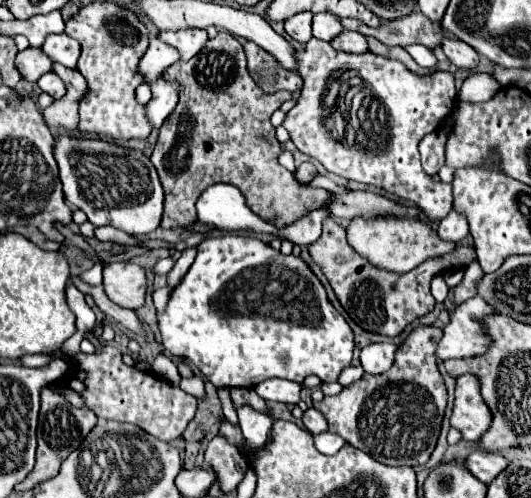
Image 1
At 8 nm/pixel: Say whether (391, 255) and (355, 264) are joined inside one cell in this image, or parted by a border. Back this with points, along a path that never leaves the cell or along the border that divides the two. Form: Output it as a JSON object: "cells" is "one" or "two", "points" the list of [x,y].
{"cells":"two","points":[[346,230],[347,241],[349,241],[351,249],[354,249],[362,258],[371,262],[372,266],[380,268],[380,270],[406,273],[431,258]]}

